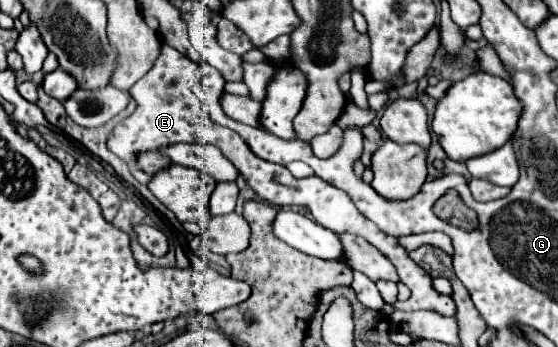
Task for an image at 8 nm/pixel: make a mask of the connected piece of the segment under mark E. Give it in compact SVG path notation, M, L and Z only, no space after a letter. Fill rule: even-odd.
M162 45L160 57L156 59L154 67L138 81L132 85L130 95L136 101L136 109L132 115L122 119L108 135L108 149L118 155L122 161L126 163L136 163L138 153L144 151L158 151L166 145L176 145L176 143L208 143L208 145L216 145L232 163L234 167L240 171L240 175L244 175L246 183L254 189L254 193L270 203L270 205L300 205L306 207L314 221L334 233L352 233L352 235L360 235L364 237L368 243L372 243L376 249L380 249L398 269L400 281L412 291L410 299L404 303L394 303L394 307L398 311L418 311L418 309L430 309L430 311L438 311L444 315L456 315L456 305L452 301L452 297L448 295L440 295L432 289L432 279L430 275L418 267L418 263L414 263L408 257L408 251L398 243L396 237L382 233L372 221L366 221L366 217L362 217L358 213L358 209L354 207L354 203L350 201L350 197L334 187L328 185L326 181L322 181L320 177L306 177L306 179L294 179L290 175L290 171L284 165L276 165L270 161L264 161L260 157L256 157L250 147L242 141L242 137L226 127L216 125L210 115L206 113L206 109L200 105L200 101L196 99L196 95L190 89L188 79L192 77L192 73L196 71L196 63L192 63L188 57L184 57L182 53L178 53L174 47L170 45Z

